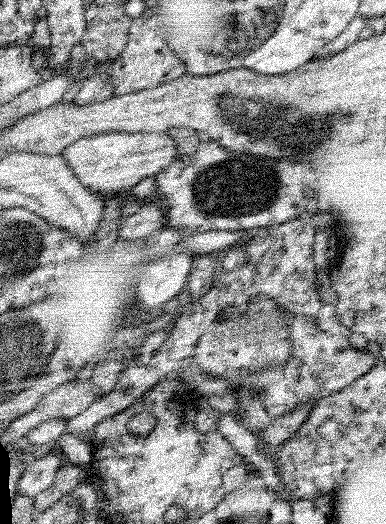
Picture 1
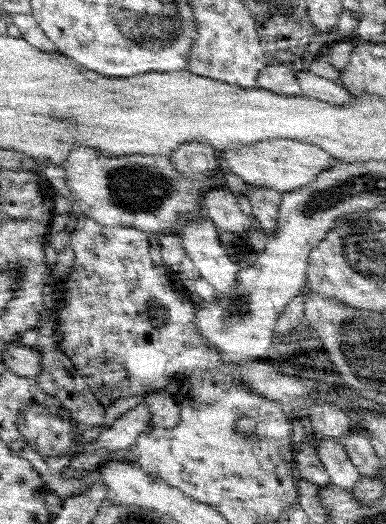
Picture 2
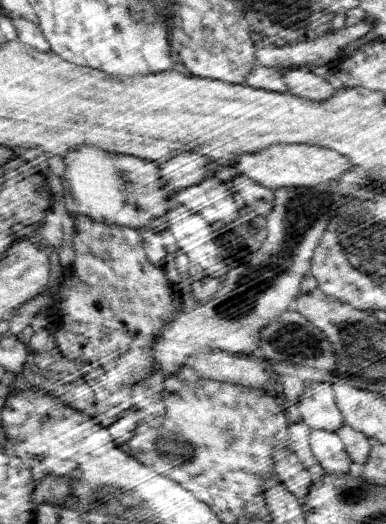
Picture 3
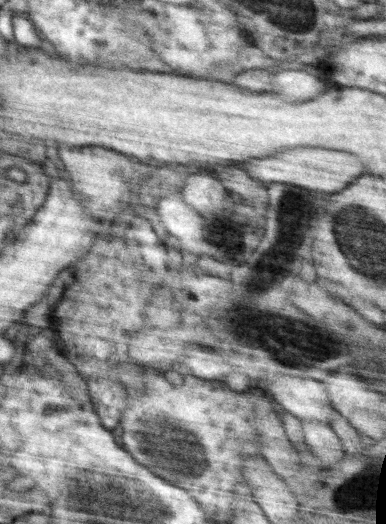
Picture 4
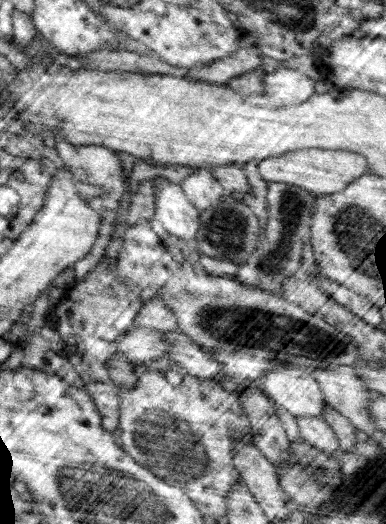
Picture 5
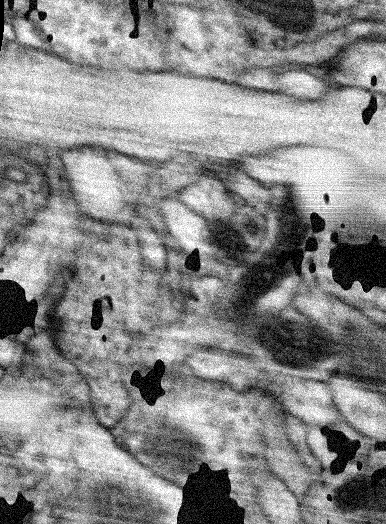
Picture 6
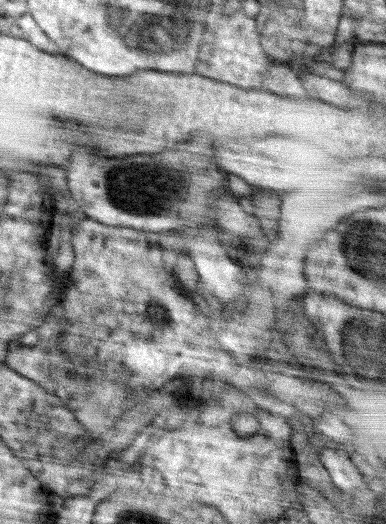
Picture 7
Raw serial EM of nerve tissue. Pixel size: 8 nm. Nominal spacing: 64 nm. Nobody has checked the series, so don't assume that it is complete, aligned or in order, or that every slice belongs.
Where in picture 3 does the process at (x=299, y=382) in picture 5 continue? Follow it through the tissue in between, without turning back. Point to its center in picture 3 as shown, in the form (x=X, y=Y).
(x=317, y=406)

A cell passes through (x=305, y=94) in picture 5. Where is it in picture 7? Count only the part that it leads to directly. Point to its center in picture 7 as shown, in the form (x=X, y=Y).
(x=332, y=92)

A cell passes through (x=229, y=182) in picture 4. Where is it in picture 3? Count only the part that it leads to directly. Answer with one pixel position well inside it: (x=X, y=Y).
(x=260, y=198)

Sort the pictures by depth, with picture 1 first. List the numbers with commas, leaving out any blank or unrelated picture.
1, 7, 2, 3, 6, 4, 5

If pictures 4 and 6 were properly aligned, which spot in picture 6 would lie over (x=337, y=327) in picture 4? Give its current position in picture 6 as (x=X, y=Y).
(x=337, y=327)

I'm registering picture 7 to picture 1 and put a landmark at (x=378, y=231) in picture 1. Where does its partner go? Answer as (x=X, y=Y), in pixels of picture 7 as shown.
(x=7, y=231)

